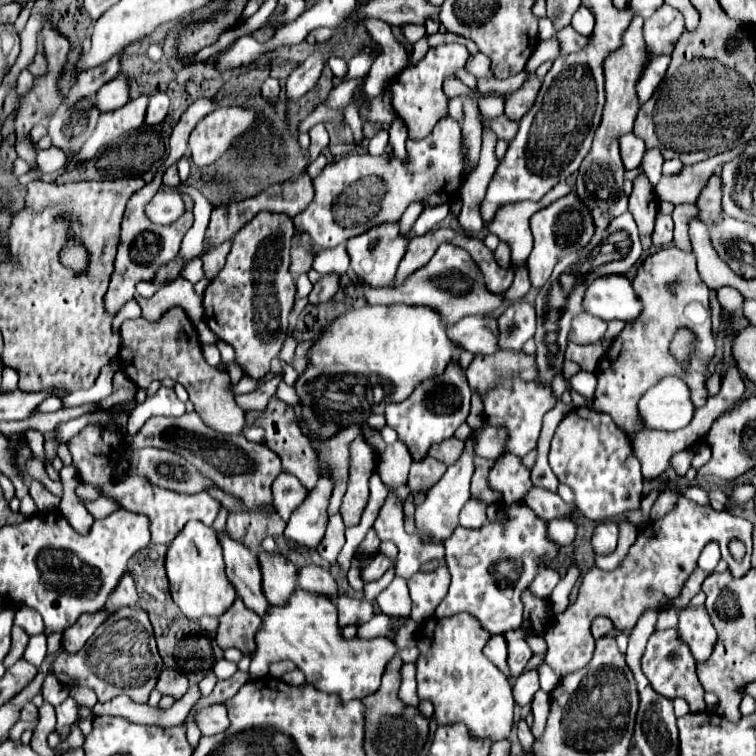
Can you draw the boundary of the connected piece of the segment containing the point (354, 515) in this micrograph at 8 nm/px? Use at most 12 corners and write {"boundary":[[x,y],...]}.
{"boundary":[[357,436],[340,513],[357,526],[369,498],[377,452]]}

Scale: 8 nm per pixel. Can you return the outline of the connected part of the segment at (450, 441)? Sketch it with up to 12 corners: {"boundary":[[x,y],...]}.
{"boundary":[[453,436],[433,444],[427,454],[449,466],[463,452]]}

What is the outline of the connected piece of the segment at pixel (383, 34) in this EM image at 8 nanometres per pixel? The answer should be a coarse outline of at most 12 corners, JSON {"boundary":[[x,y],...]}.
{"boundary":[[387,22],[363,24],[381,48],[364,91],[379,96],[409,64],[411,52]]}

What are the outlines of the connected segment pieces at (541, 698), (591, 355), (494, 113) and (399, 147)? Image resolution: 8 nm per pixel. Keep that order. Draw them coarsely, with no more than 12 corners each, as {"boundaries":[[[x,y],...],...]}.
{"boundaries":[[[541,689],[532,701],[533,736],[543,734],[549,714],[549,694]],[[569,344],[565,358],[583,370],[595,370],[605,350],[601,344]],[[481,98],[481,114],[497,118],[503,114],[503,100]],[[393,120],[389,142],[393,154],[405,158],[407,128],[401,120]]]}

